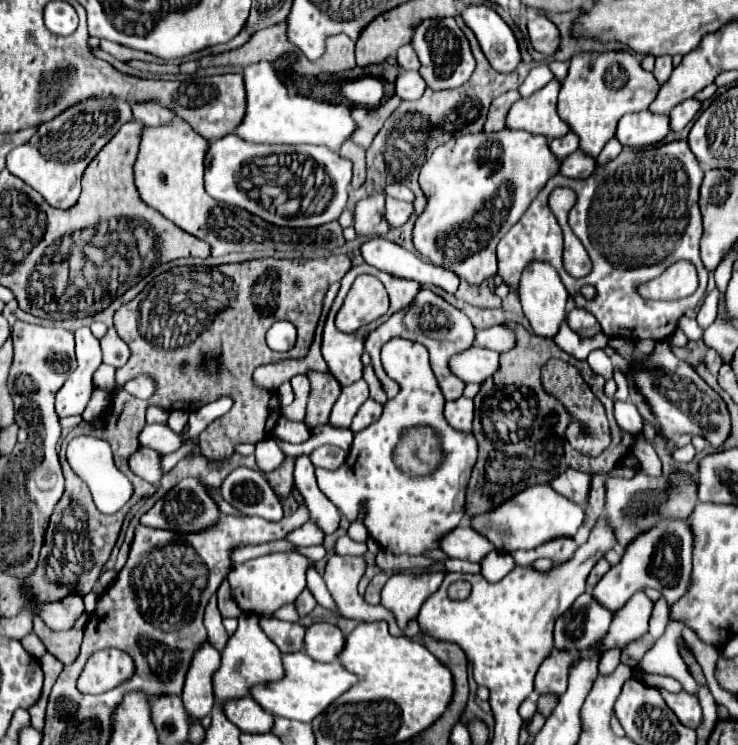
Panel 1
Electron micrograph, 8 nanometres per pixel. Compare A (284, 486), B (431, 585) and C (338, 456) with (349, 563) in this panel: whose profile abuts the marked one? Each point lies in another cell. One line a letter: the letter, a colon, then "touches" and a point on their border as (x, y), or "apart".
A: apart
B: touches (393, 617)
C: apart

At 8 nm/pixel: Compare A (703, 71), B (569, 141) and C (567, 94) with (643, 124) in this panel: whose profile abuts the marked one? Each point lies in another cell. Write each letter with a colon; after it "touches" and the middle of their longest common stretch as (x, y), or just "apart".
A: touches (658, 112)
B: apart
C: touches (626, 114)

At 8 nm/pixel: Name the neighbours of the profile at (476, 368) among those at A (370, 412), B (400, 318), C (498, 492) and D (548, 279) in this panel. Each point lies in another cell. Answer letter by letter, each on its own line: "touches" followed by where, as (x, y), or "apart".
A: apart
B: touches (452, 370)
C: touches (496, 372)
D: apart

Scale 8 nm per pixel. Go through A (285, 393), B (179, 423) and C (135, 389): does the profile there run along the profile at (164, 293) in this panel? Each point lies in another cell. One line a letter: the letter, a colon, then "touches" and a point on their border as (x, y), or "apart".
A: touches (278, 400)
B: touches (181, 409)
C: touches (151, 378)

